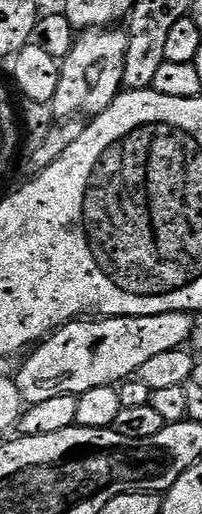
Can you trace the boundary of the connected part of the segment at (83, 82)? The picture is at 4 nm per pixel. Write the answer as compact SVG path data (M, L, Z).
M118 27L90 29L81 32L76 38L72 51L61 62L57 89L50 102L50 108L64 121L80 111L95 117L104 112L122 91L124 58L127 55L129 34Z

